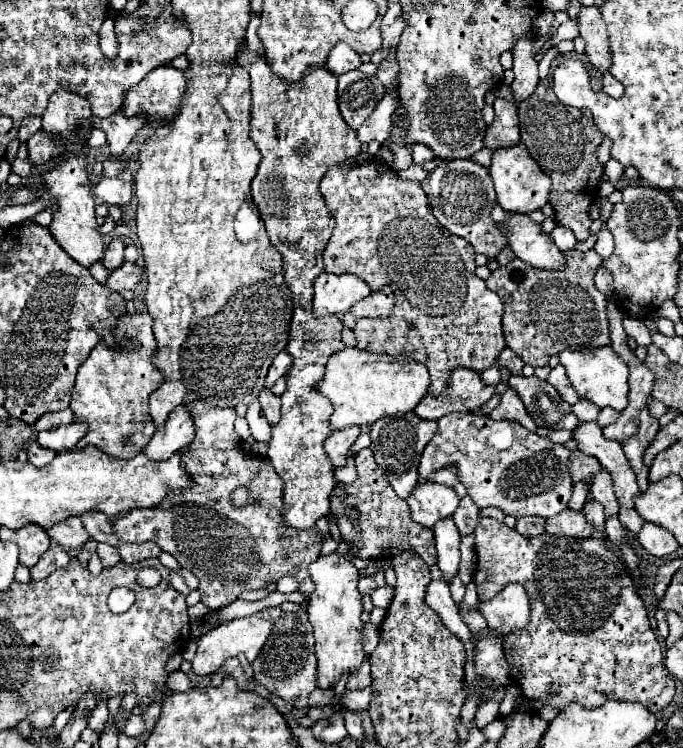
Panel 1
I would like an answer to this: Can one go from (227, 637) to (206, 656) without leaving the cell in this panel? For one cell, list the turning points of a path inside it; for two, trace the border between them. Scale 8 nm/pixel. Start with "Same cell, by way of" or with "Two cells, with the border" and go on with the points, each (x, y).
Same cell, by way of (216, 647)

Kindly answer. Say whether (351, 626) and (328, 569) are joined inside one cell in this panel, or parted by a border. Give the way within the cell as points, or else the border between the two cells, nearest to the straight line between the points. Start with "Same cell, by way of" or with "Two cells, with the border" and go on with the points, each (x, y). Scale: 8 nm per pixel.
Same cell, by way of (333, 615)

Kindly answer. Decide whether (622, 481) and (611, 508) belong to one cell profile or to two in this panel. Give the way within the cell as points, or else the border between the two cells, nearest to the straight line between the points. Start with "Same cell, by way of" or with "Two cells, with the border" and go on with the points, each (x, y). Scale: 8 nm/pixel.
Two cells, with the border (603, 468), (609, 471), (610, 477), (613, 481), (614, 493), (620, 504), (620, 512), (618, 516)

